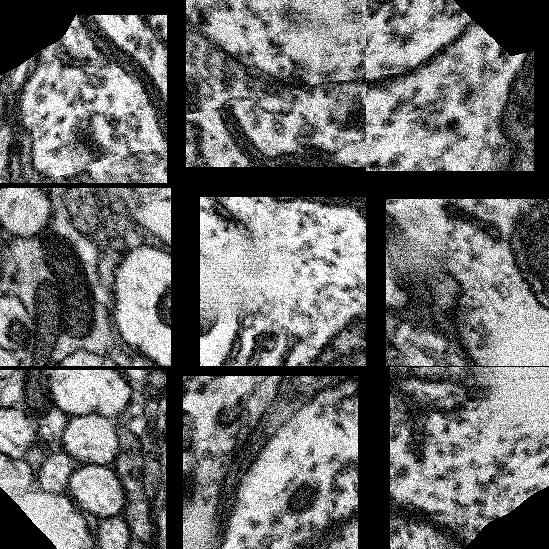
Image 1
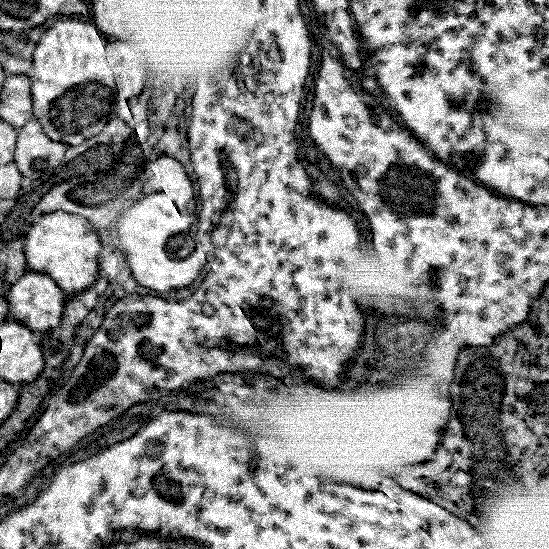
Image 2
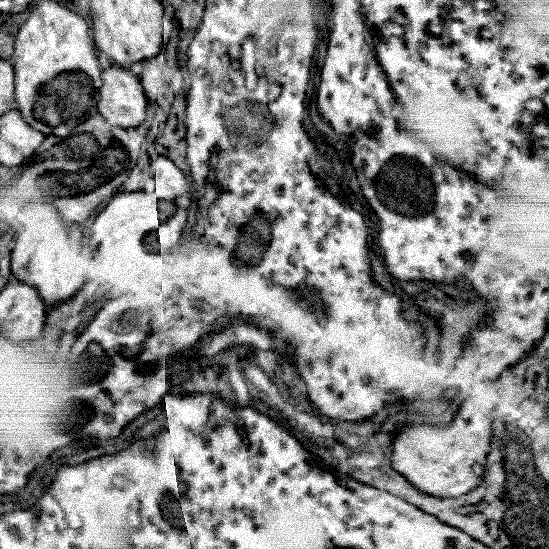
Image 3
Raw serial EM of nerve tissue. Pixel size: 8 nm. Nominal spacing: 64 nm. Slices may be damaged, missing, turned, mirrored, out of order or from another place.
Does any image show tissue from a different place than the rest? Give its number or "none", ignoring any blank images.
none

